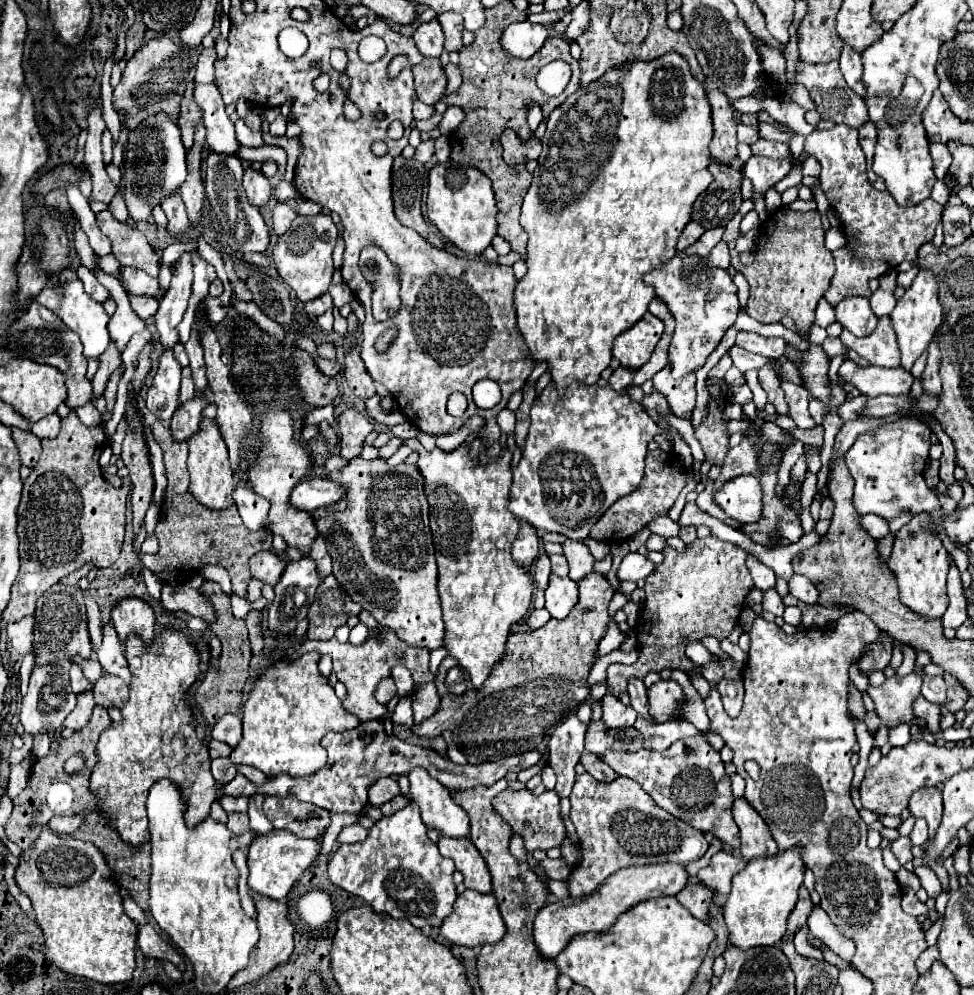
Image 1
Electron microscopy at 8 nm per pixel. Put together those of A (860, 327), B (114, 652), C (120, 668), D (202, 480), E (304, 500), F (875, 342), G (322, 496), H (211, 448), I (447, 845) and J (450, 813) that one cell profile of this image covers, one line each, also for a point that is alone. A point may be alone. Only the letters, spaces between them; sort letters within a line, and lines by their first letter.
A
B C
D H
E G
F
I
J

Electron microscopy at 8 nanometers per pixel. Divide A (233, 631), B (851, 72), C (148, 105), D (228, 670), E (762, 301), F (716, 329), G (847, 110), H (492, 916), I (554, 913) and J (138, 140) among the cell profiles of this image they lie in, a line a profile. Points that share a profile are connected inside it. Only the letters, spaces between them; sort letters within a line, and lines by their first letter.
A D
B
C
E
F
G
H
I
J

